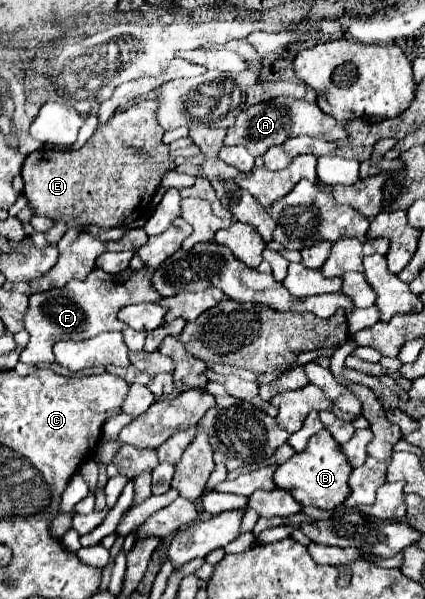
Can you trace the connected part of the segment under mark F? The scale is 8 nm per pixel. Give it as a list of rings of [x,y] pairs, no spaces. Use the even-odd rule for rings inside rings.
[[[99,268],[91,270],[85,280],[71,280],[65,288],[53,288],[29,296],[29,308],[23,316],[25,330],[29,332],[29,344],[21,352],[19,360],[25,364],[53,362],[53,344],[59,340],[85,340],[107,330],[125,330],[127,324],[117,320],[117,312],[129,304],[159,302],[161,296],[151,288],[151,270],[131,270],[121,274],[107,274]]]

